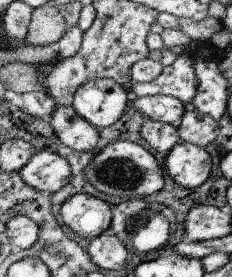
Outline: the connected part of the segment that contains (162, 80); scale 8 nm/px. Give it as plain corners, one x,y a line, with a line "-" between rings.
189,52
179,55
175,62
163,68
162,74
153,82
132,81
127,88
132,97
169,95
190,106
198,88
193,56

